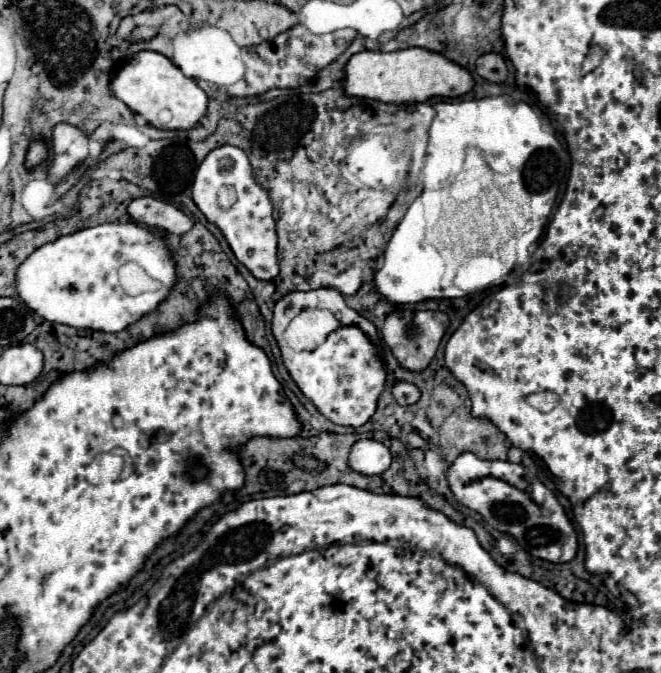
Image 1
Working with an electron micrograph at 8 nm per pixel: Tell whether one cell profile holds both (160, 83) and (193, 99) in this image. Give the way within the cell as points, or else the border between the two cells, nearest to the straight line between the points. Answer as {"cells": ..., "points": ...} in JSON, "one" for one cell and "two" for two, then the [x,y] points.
{"cells":"one","points":[[178,90]]}

